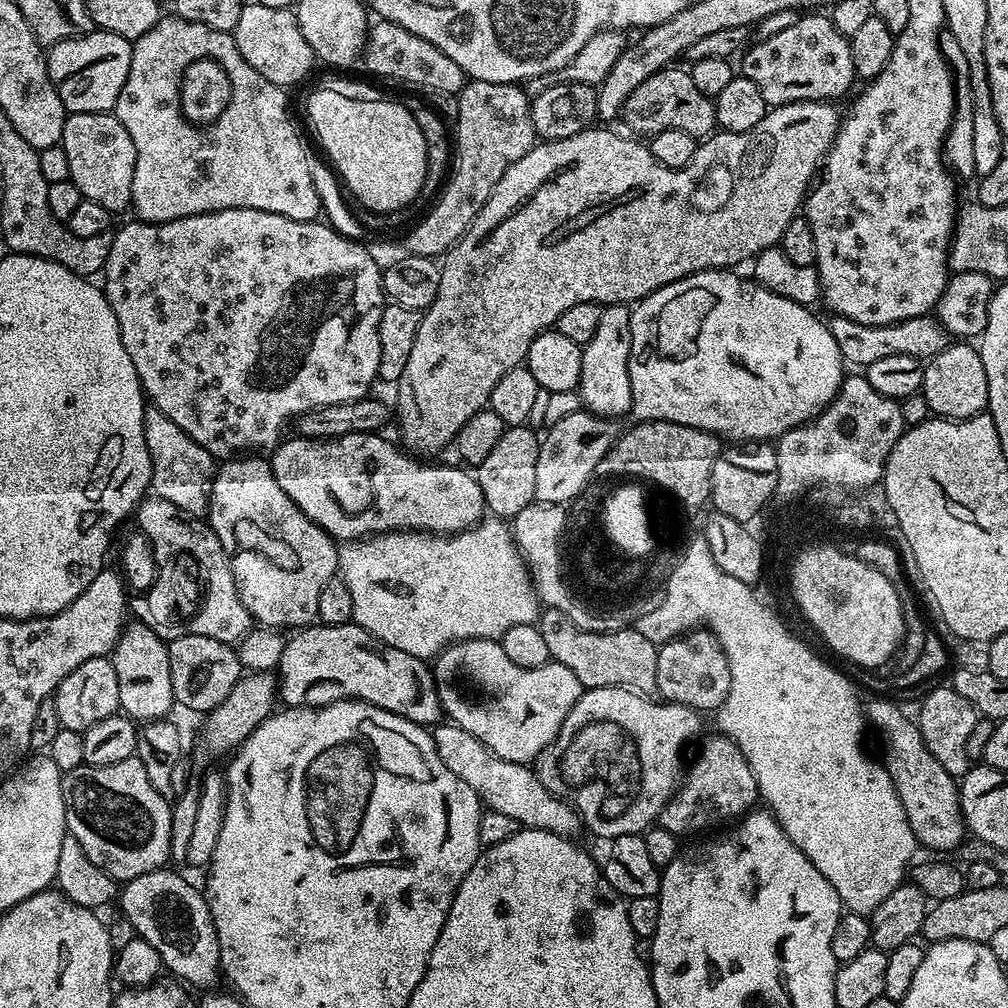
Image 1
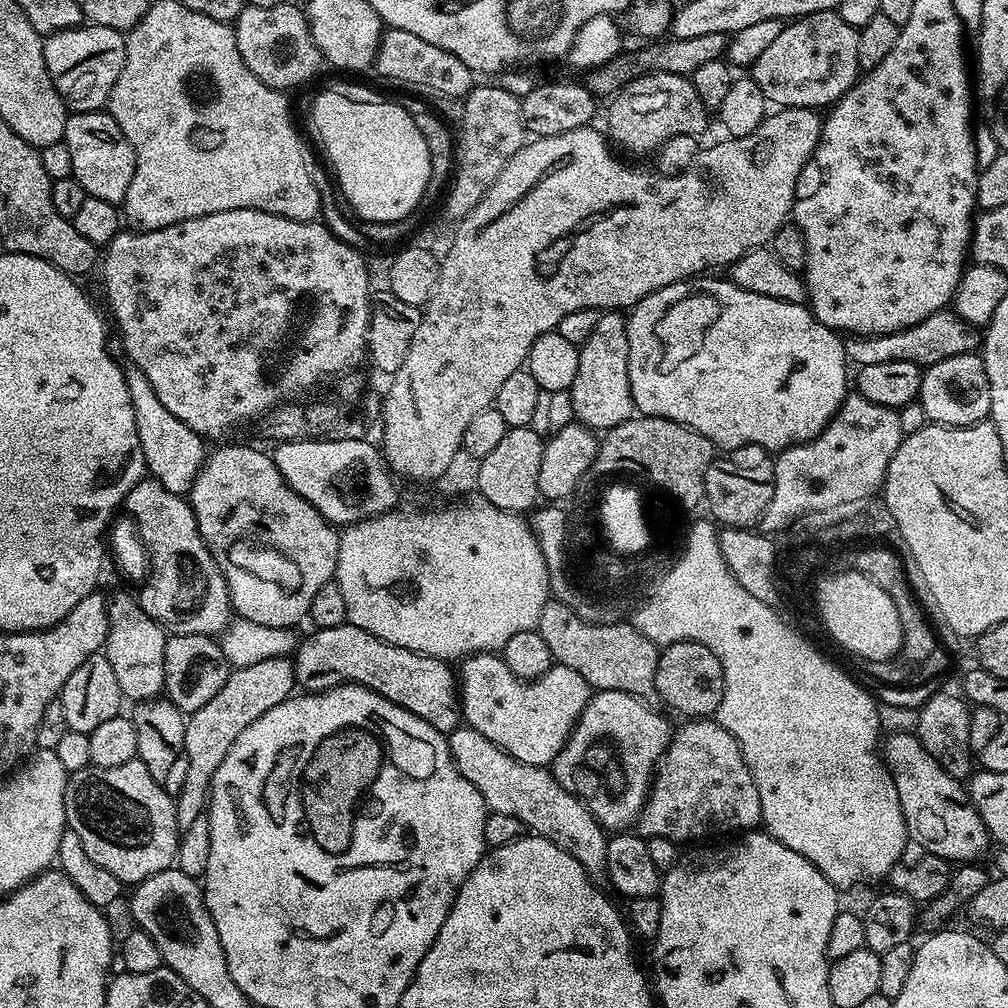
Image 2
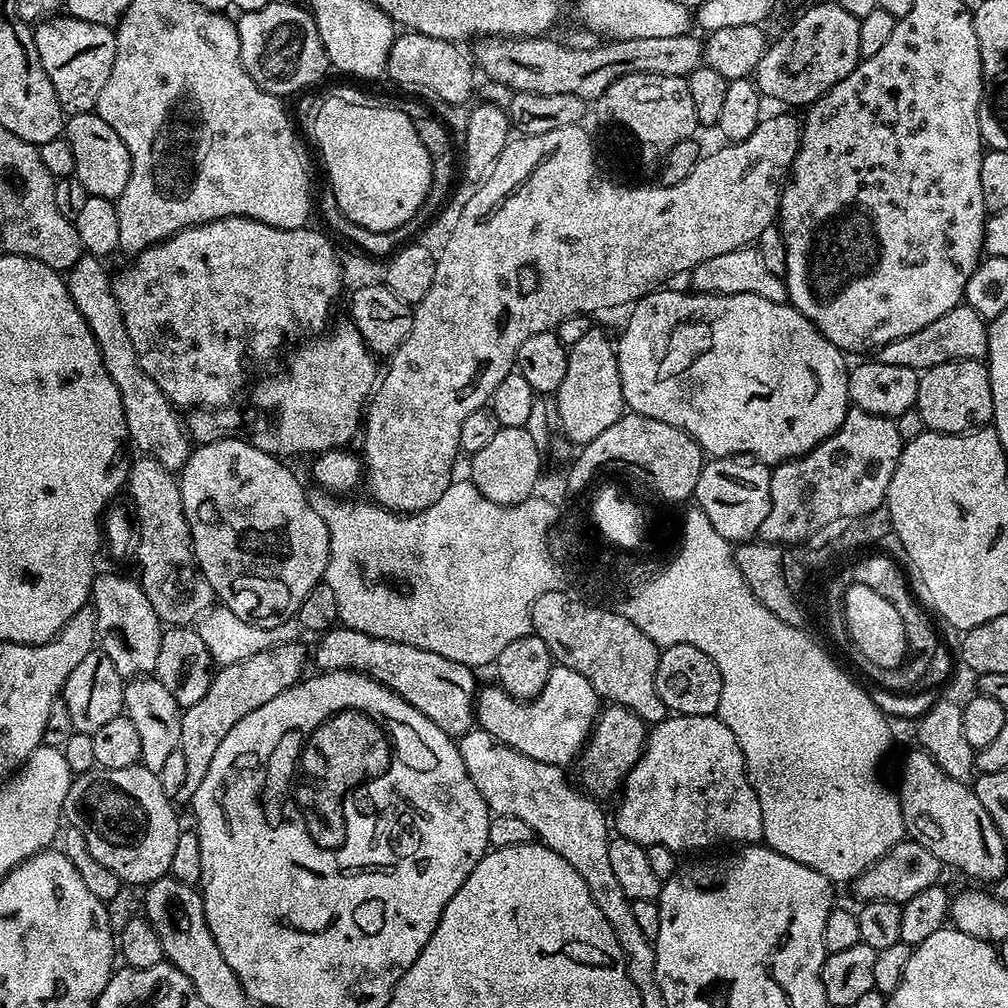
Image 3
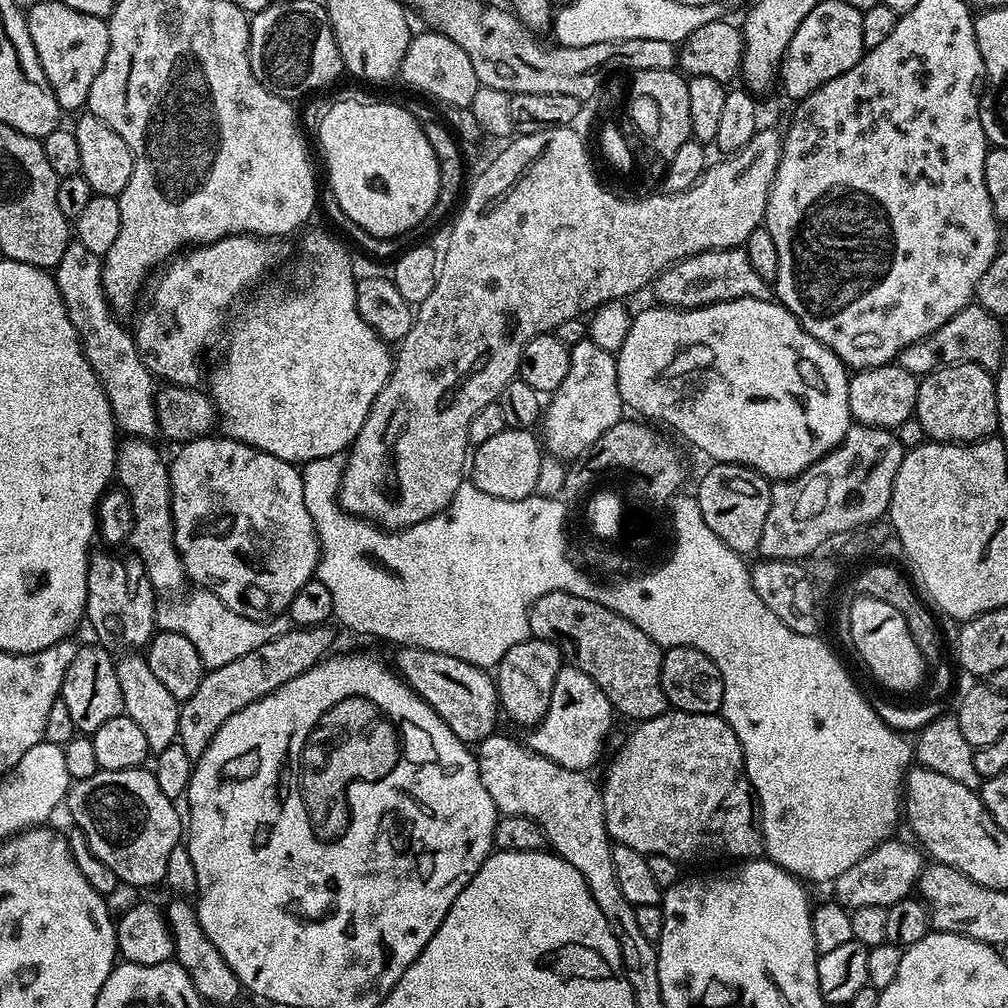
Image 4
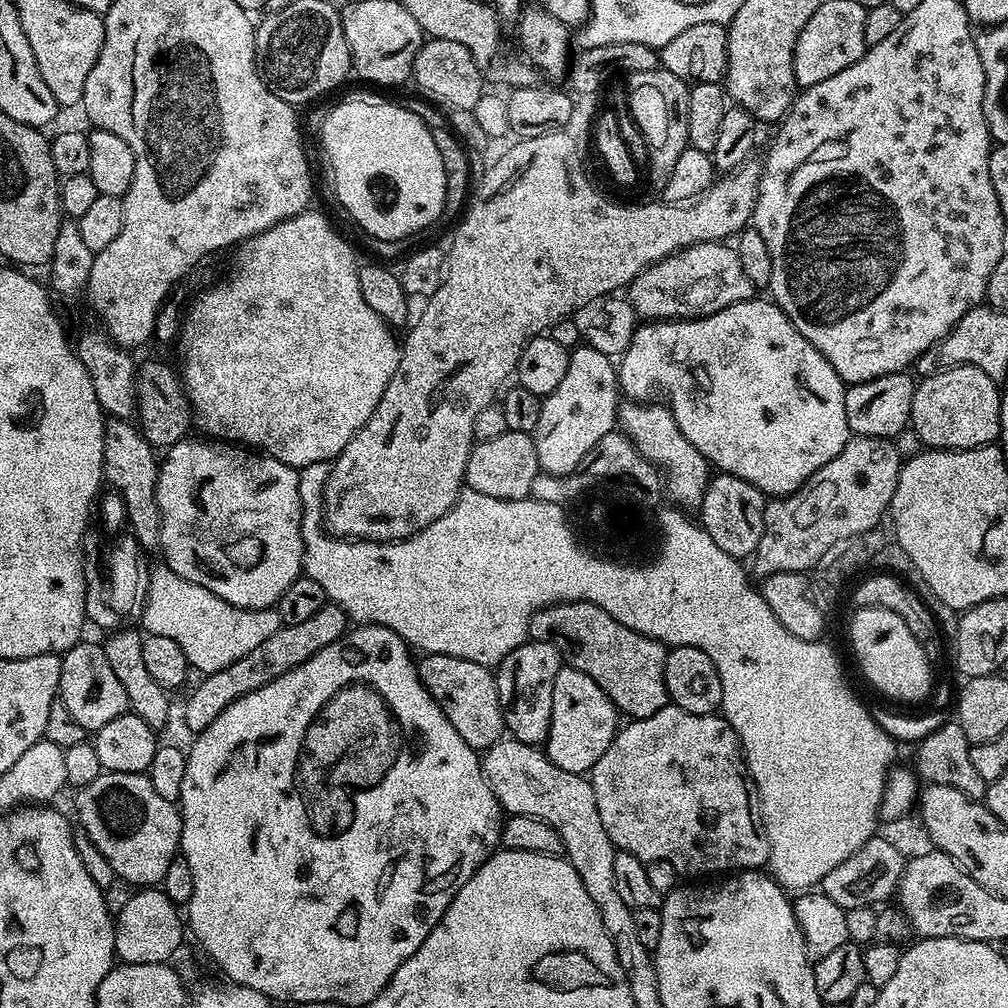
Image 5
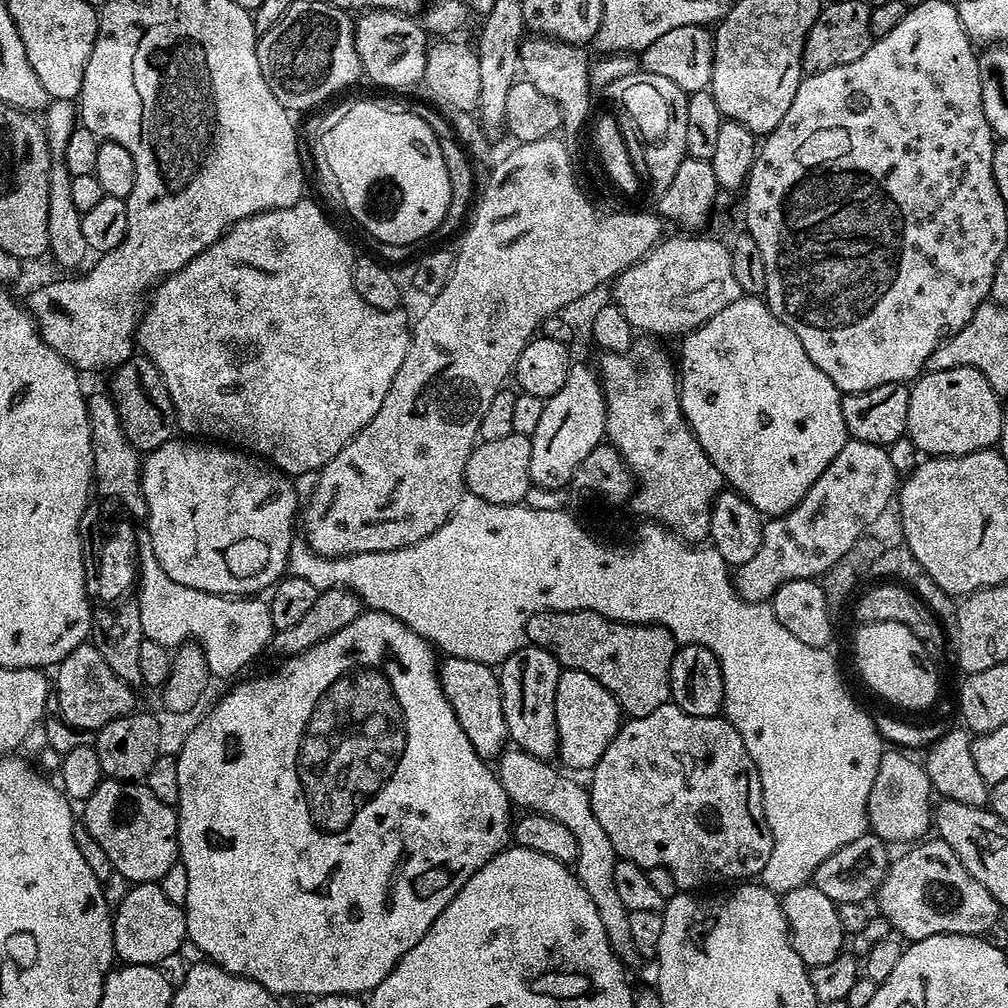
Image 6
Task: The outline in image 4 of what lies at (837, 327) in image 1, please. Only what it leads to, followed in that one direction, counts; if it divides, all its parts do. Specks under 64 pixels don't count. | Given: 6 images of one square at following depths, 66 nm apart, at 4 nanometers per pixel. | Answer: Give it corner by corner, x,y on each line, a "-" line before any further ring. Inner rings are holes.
977,302
966,305
958,314
954,314
934,334
903,348
898,357
900,363
910,374
923,378
936,368
945,364
978,364
989,370
999,369
1006,358
1004,352
1004,328
999,319
989,313

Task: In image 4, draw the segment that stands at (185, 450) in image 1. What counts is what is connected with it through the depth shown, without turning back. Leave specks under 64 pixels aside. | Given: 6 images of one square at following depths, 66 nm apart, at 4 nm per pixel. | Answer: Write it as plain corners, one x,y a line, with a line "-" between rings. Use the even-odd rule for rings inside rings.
69,242
66,254
62,254
62,262
58,262
54,269
66,314
70,322
74,322
74,330
78,330
84,356
106,390
117,429
128,438
152,438
160,431
156,413
158,384
138,354
135,335
120,325
121,317
108,302
102,282
103,273
101,257
90,254
90,250
78,242

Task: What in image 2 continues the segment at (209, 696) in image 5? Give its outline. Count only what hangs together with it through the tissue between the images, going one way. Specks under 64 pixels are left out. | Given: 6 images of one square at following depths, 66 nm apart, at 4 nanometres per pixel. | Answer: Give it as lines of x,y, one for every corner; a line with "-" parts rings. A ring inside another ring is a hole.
287,656
272,657
252,666
233,667
226,678
226,686
198,710
194,710
184,726
184,755
187,761
186,782
181,792
174,798
176,801
176,824
181,828
194,826
199,816
205,815
208,802
208,789
212,779
226,758
226,750
234,746
234,738
250,726
250,722
262,718
266,710
274,710
293,695
296,683
296,669
293,661

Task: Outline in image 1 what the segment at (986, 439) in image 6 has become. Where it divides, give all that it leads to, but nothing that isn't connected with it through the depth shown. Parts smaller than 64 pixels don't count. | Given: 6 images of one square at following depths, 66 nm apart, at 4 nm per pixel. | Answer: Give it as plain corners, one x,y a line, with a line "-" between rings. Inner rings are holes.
952,342
924,364
923,393
933,417
946,420
969,420
988,407
988,379
982,366
979,347
968,342

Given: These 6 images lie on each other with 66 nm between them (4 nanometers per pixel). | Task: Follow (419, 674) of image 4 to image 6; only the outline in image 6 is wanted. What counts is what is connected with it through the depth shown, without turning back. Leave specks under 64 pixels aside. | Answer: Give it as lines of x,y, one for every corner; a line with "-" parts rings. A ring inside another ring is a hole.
457,656
441,659
438,664
438,675
444,697
450,702
458,718
458,726
466,730
470,746
474,746
476,753
486,762
495,761
509,743
506,718
502,714
499,675
489,665
470,662

